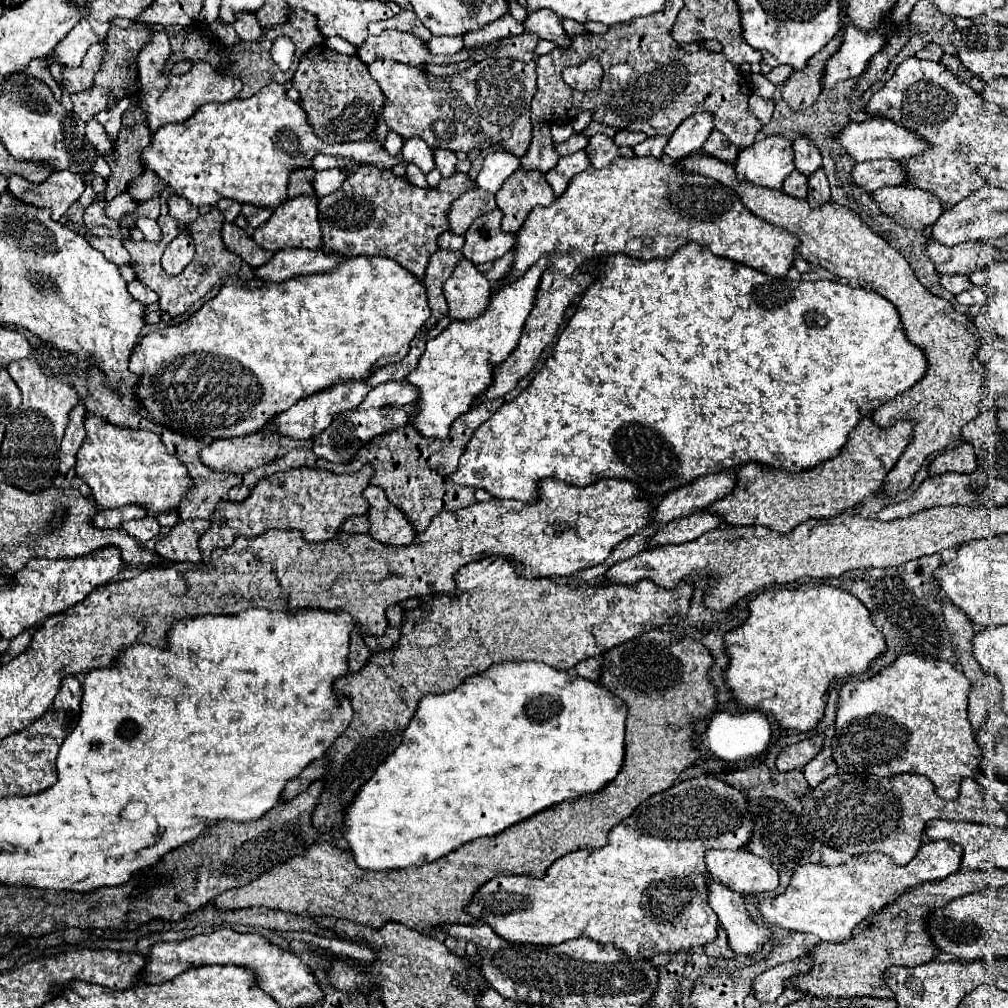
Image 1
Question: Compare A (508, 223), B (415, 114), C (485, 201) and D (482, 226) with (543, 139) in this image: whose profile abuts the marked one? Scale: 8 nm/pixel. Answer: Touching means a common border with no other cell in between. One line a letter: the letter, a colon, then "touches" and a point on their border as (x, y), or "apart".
A: touches (532, 169)
B: touches (530, 140)
C: apart
D: apart

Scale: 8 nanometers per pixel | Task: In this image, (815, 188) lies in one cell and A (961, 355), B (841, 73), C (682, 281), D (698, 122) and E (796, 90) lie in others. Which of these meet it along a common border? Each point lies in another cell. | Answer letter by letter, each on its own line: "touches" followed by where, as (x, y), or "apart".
A: touches (815, 207)
B: apart
C: apart
D: apart
E: apart

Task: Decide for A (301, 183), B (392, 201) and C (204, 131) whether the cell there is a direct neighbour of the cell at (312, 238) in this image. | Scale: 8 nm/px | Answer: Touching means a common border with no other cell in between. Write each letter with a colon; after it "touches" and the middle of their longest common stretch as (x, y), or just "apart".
A: touches (300, 194)
B: touches (319, 223)
C: touches (280, 204)

